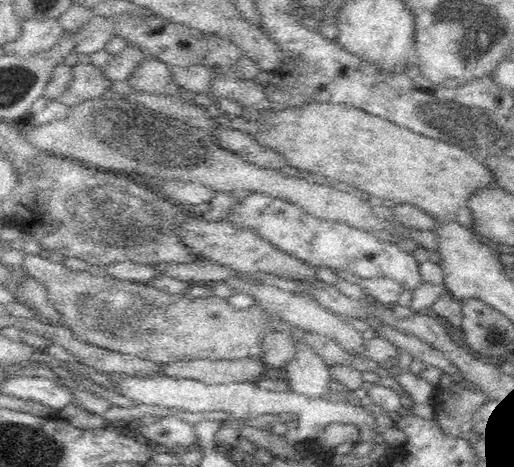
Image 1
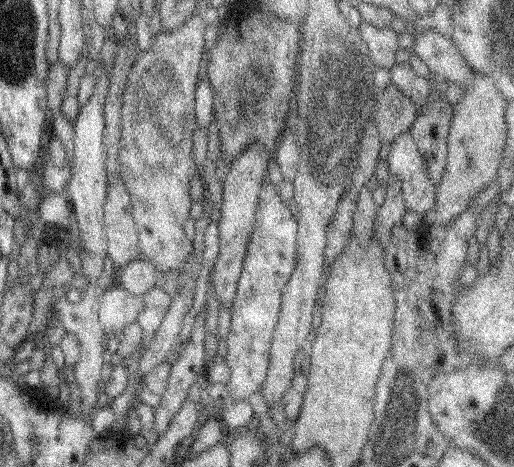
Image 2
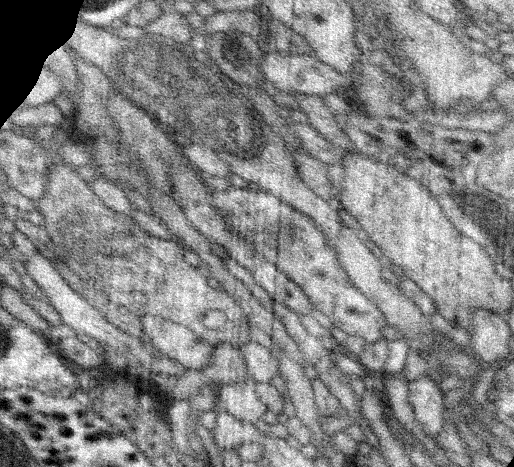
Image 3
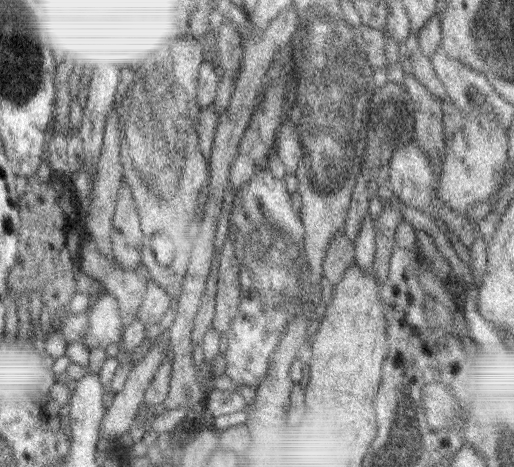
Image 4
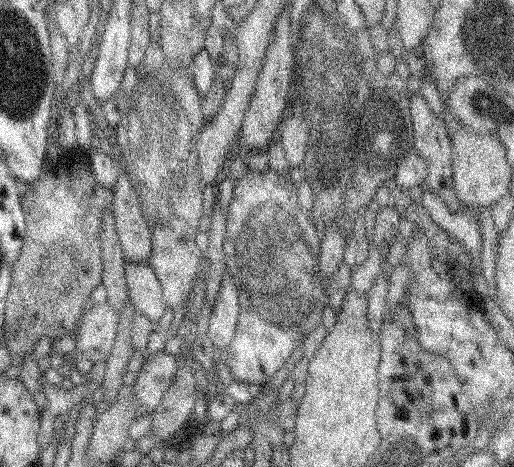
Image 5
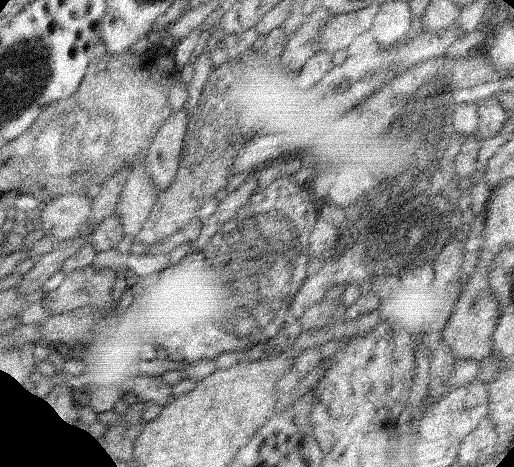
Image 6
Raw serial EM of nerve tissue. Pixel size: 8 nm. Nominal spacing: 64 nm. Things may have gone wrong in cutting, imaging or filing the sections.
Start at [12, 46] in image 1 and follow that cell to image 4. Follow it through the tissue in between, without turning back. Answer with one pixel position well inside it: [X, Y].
[420, 5]

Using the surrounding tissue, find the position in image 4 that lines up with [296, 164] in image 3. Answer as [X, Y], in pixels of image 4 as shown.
[336, 226]

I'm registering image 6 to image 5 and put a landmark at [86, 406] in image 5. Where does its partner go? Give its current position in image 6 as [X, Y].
[16, 264]

